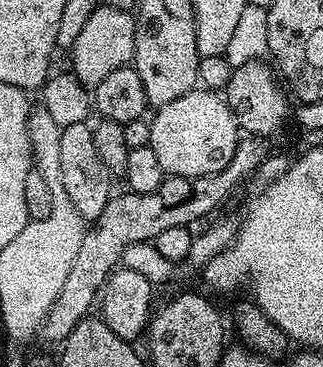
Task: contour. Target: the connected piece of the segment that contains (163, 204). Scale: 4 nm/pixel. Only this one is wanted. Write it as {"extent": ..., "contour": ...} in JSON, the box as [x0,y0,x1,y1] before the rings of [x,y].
{"extent":[38,137,262,343],"contour":[[[241,137],[230,164],[226,164],[226,168],[222,168],[222,172],[217,174],[197,178],[173,174],[165,177],[154,192],[123,192],[124,194],[117,193],[109,198],[106,208],[102,208],[102,216],[95,218],[85,229],[82,245],[78,247],[78,256],[74,256],[74,264],[70,264],[70,273],[66,275],[66,284],[62,284],[58,300],[54,300],[51,312],[45,316],[44,324],[38,331],[39,341],[63,343],[74,327],[93,313],[108,275],[121,265],[130,244],[152,242],[166,228],[191,227],[192,222],[199,218],[207,219],[215,215],[215,210],[231,196],[232,190],[238,189],[240,182],[247,183],[259,168],[262,161],[260,144],[262,142],[259,137]]]}

